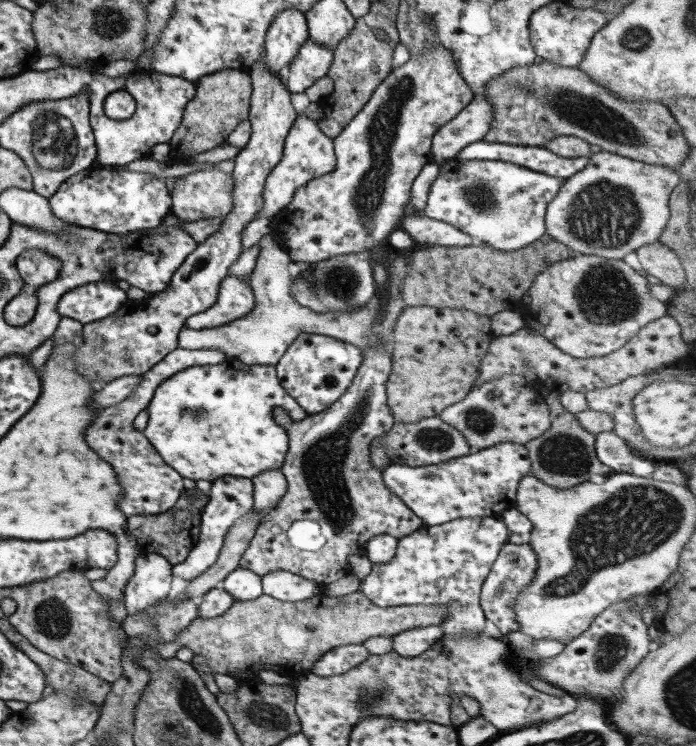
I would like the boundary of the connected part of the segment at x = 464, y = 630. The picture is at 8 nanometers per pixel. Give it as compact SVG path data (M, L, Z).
M498 516L486 517L486 518L458 518L450 522L445 522L437 526L429 526L424 524L418 531L415 531L412 535L408 535L404 538L400 538L397 542L397 551L395 557L392 558L390 562L384 564L372 565L372 570L361 579L360 592L364 593L364 596L368 598L370 602L381 606L382 608L391 606L402 606L402 605L444 605L447 612L447 620L443 622L441 627L443 628L442 637L458 637L468 636L468 635L479 635L484 633L485 617L484 611L482 610L480 604L480 593L483 587L483 582L486 580L494 561L499 555L500 549L508 542L508 537L510 536L505 522L502 519L498 519Z

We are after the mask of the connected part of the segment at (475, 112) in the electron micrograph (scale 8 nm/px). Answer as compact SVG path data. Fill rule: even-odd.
M475 95L452 120L433 134L431 160L438 164L456 158L469 144L482 141L491 129L493 104L484 95Z

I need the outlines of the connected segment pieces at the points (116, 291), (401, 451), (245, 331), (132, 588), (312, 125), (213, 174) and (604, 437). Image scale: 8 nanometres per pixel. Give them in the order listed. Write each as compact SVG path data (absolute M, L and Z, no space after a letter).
M116 282L91 283L63 295L58 301L58 314L76 320L82 326L116 313L128 300Z
M439 416L423 418L410 423L394 423L393 427L382 435L385 438L386 454L394 464L413 467L428 466L471 453L471 448L464 435L447 422L442 422Z
M272 234L262 236L258 241L260 254L249 276L249 286L256 298L250 314L228 322L226 326L218 326L212 330L190 330L185 327L178 335L177 348L186 350L221 350L226 356L241 360L244 364L274 365L282 358L292 341L300 334L326 335L353 345L359 349L377 346L374 326L378 322L382 310L382 294L374 298L352 314L318 314L298 301L292 300L292 281L288 265L290 258L284 247L273 240Z
M140 552L135 558L135 571L123 592L127 613L150 610L152 605L168 598L173 564L156 553Z
M316 107L297 115L285 138L283 157L272 169L264 185L263 207L256 217L275 217L285 206L289 206L297 188L305 186L313 178L324 176L336 168L337 156L333 138L326 136L316 121Z
M218 163L214 169L198 170L184 175L178 179L171 194L173 214L185 222L196 222L202 218L227 215L233 208L231 194L234 185L235 178L231 174L220 171Z
M614 431L595 435L595 451L598 460L614 472L628 472L639 477L651 478L656 461L639 456Z

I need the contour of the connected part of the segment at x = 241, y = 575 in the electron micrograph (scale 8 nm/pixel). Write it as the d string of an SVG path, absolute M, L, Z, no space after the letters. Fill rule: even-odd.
M242 567L228 574L220 586L234 597L235 602L254 600L263 593L261 576Z

